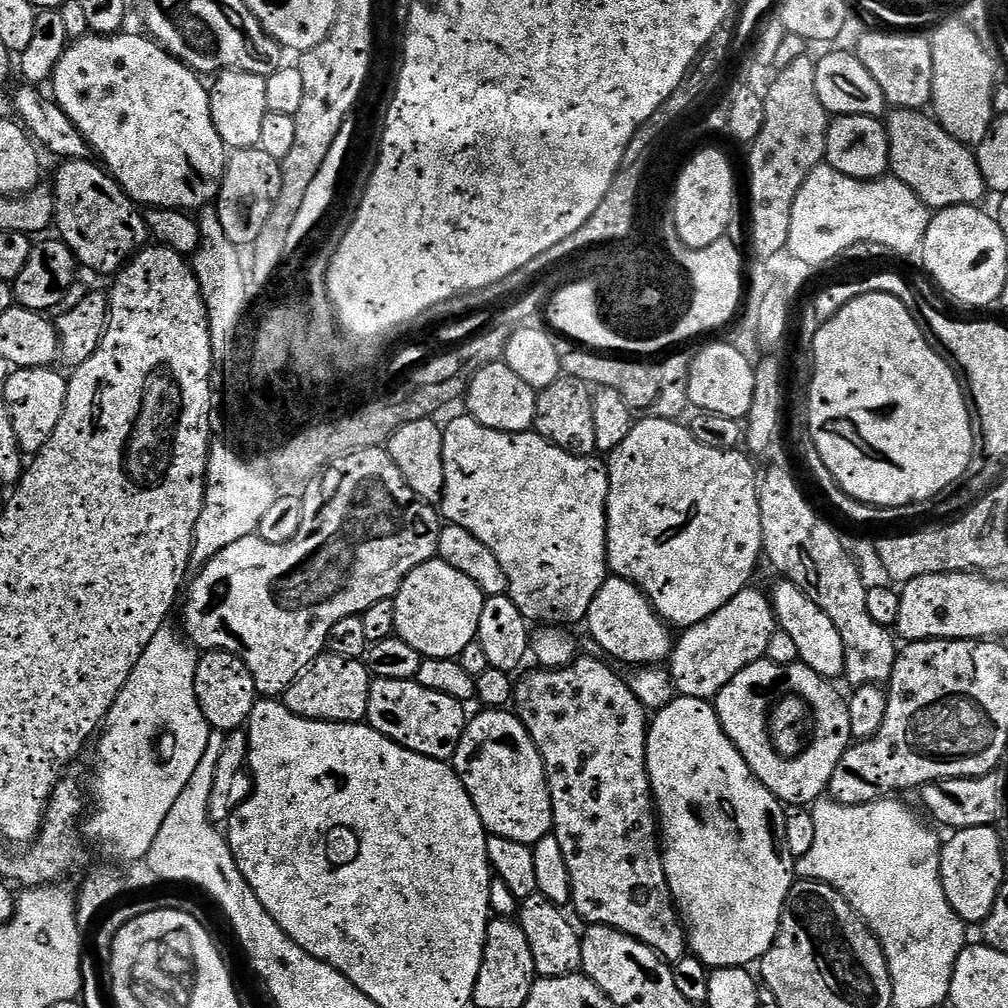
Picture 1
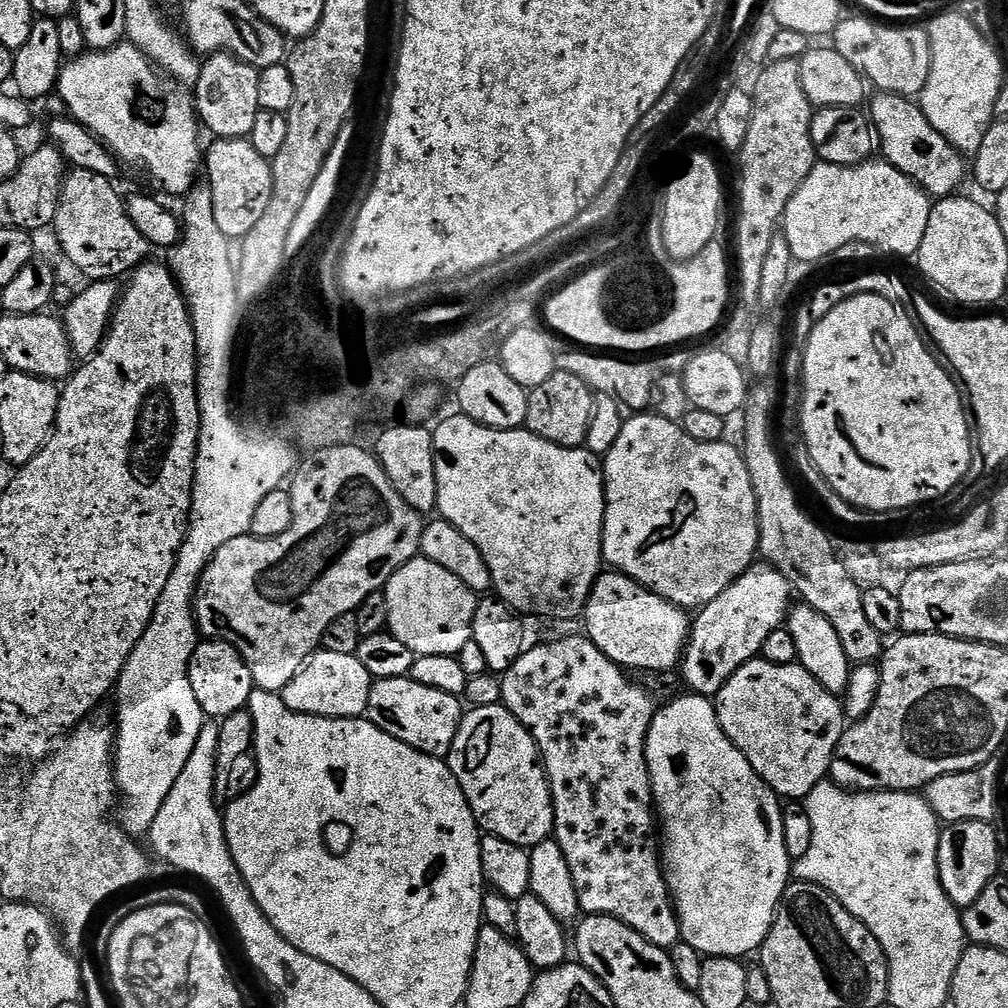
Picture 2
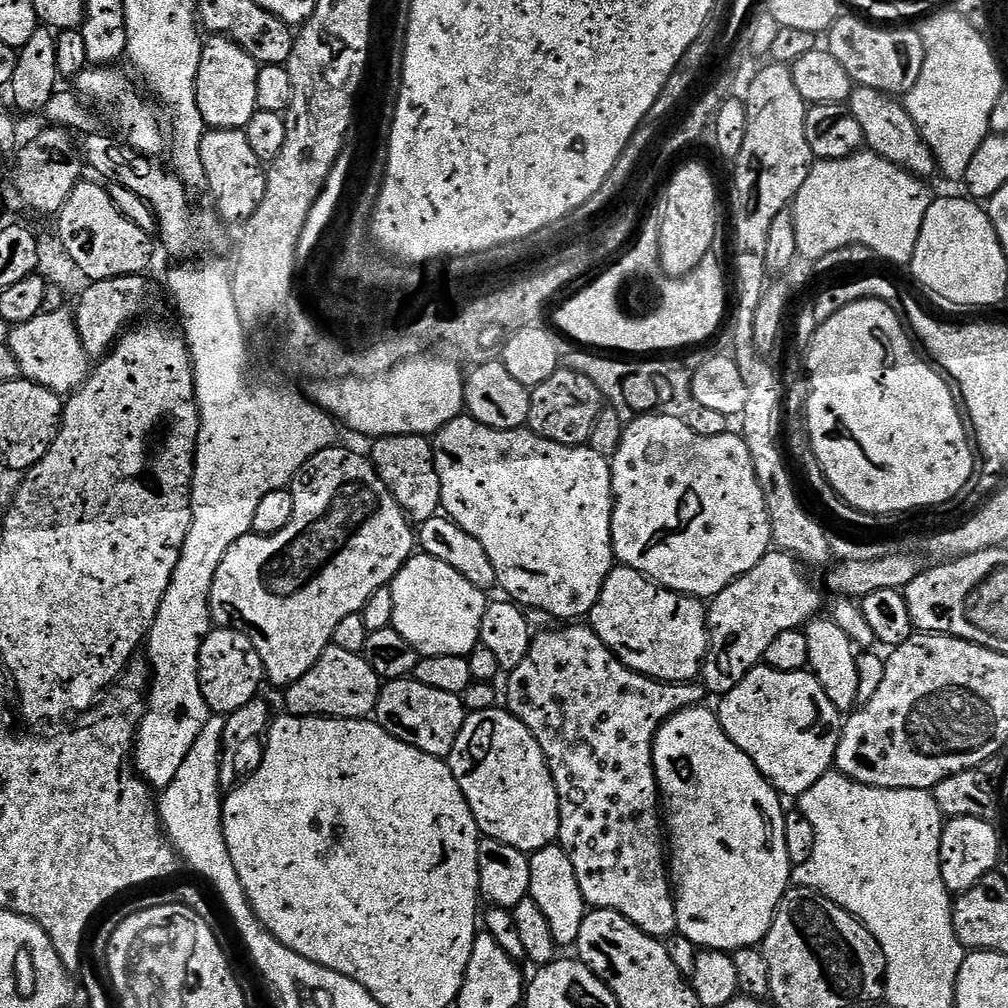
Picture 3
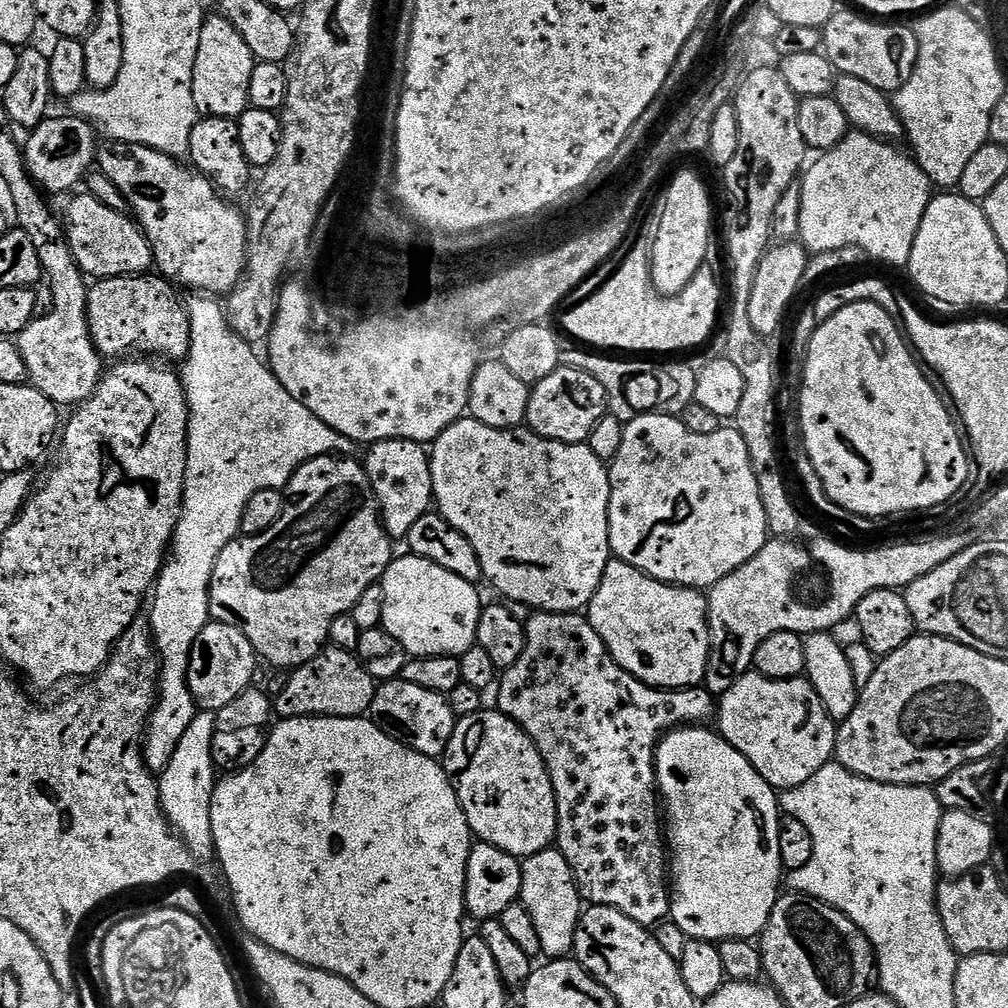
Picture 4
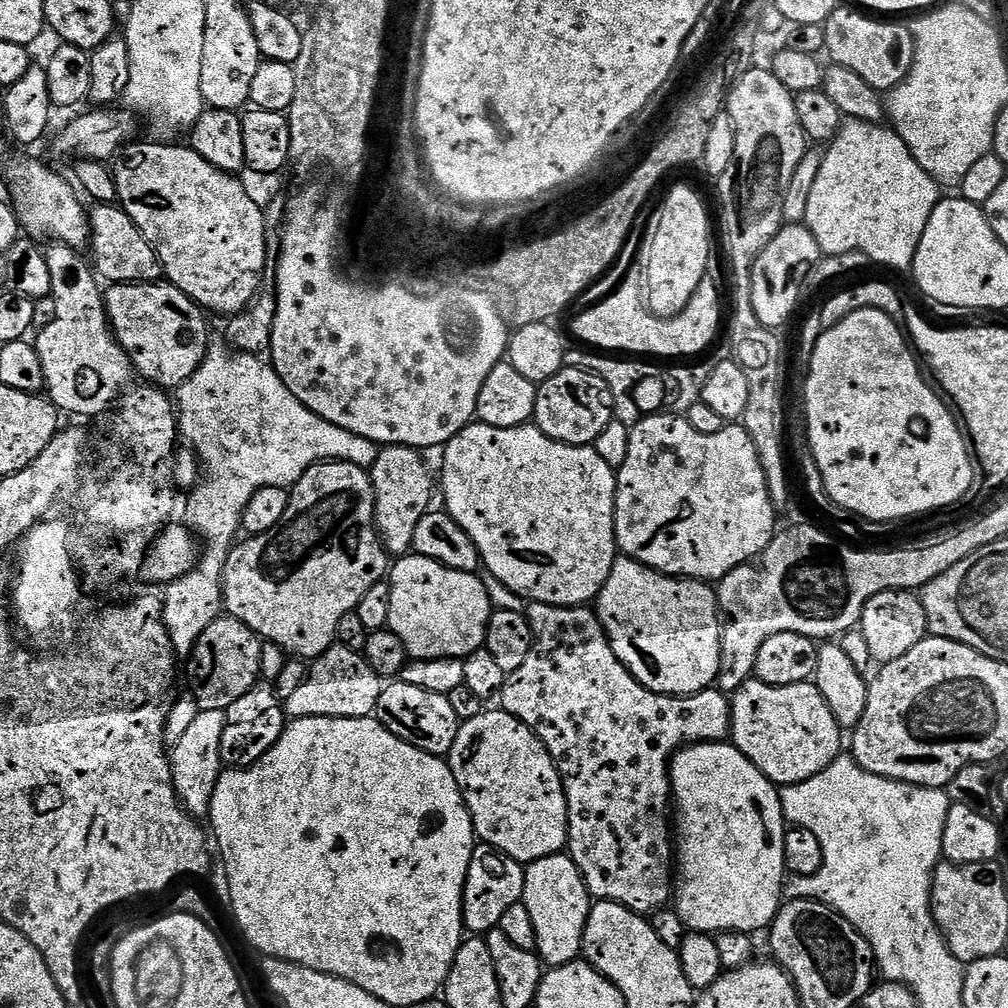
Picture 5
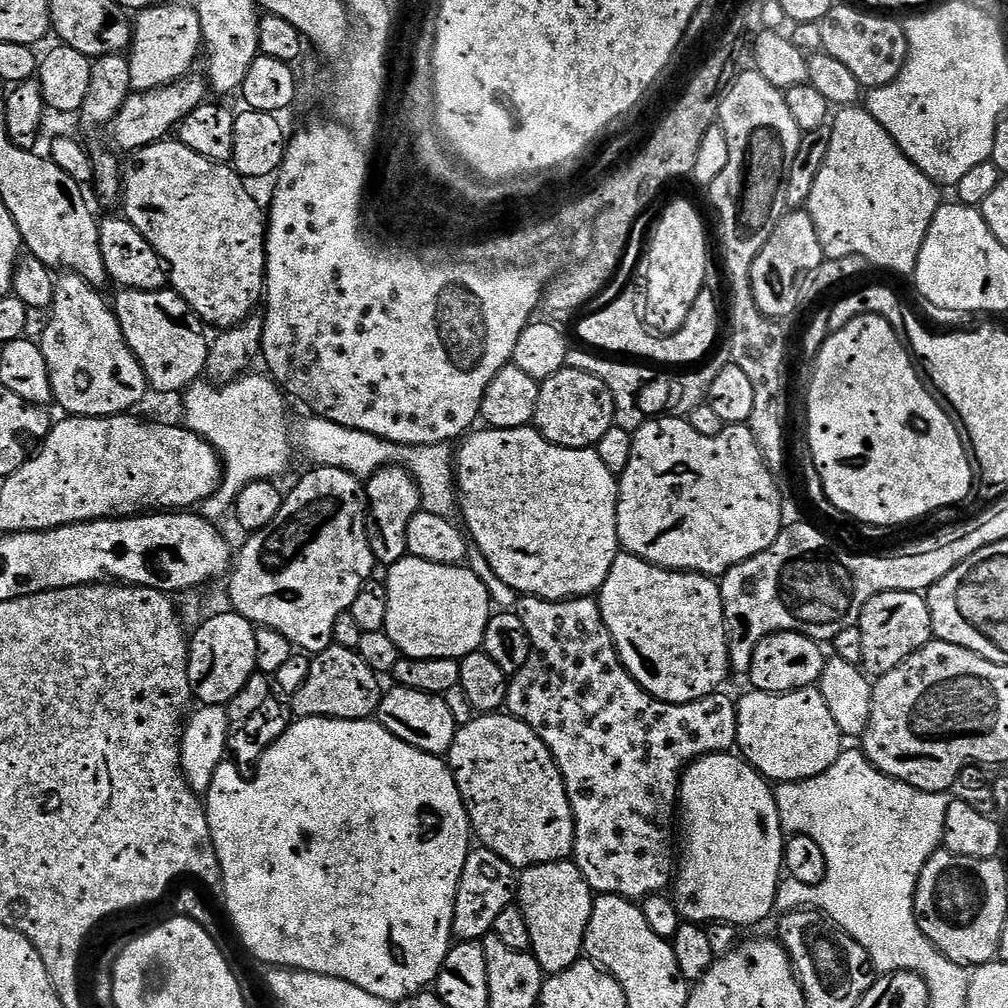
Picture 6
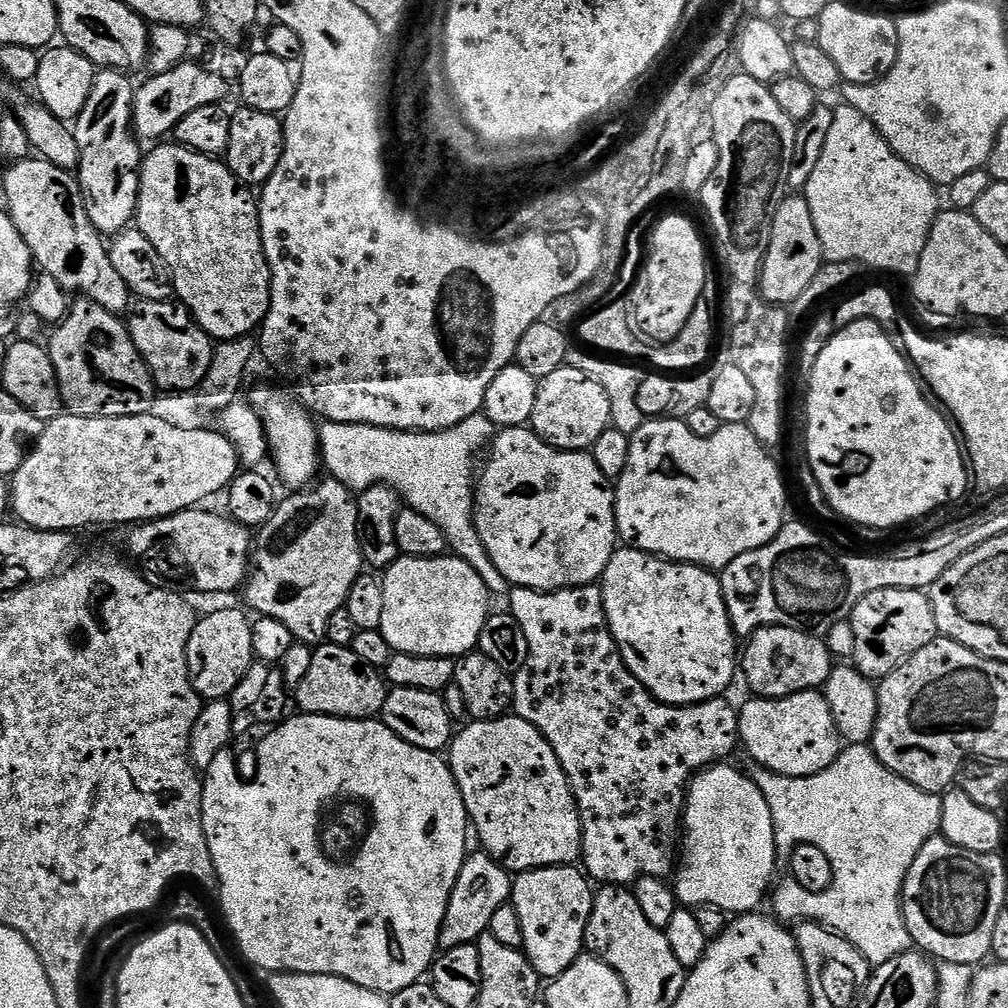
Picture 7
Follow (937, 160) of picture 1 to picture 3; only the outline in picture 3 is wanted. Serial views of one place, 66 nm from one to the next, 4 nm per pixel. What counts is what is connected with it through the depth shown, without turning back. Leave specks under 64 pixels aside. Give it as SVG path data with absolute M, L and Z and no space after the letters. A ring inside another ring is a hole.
M857 85L848 101L848 107L858 124L862 126L865 145L869 151L908 169L915 176L929 178L928 176L935 175L937 166L933 152L899 99L886 92L874 90L873 87Z

